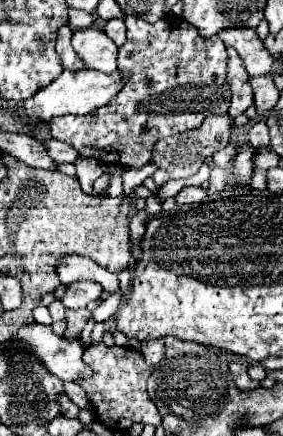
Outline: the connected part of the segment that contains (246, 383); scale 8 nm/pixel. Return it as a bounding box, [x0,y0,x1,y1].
[230,363,260,391]

